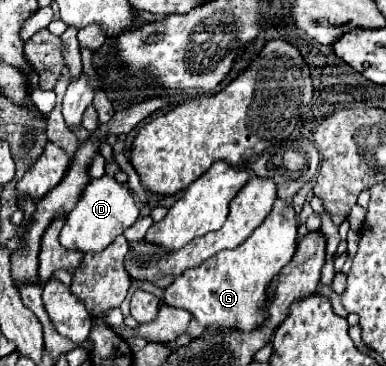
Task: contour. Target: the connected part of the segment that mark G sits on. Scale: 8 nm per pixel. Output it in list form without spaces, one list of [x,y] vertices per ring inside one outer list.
[[[276,200],[272,212],[266,220],[234,250],[224,250],[206,260],[200,268],[192,268],[180,276],[164,292],[164,304],[174,308],[184,308],[194,314],[202,326],[234,326],[252,330],[260,326],[266,318],[266,286],[272,276],[276,276],[296,252],[296,214],[292,200]]]

